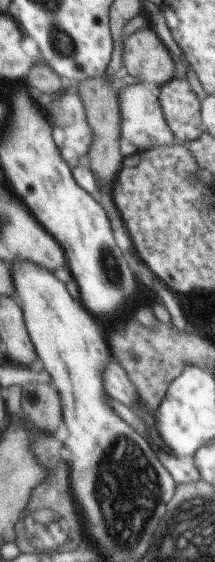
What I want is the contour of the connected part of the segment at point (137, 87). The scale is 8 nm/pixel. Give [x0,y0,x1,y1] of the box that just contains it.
[118,82,177,151]

